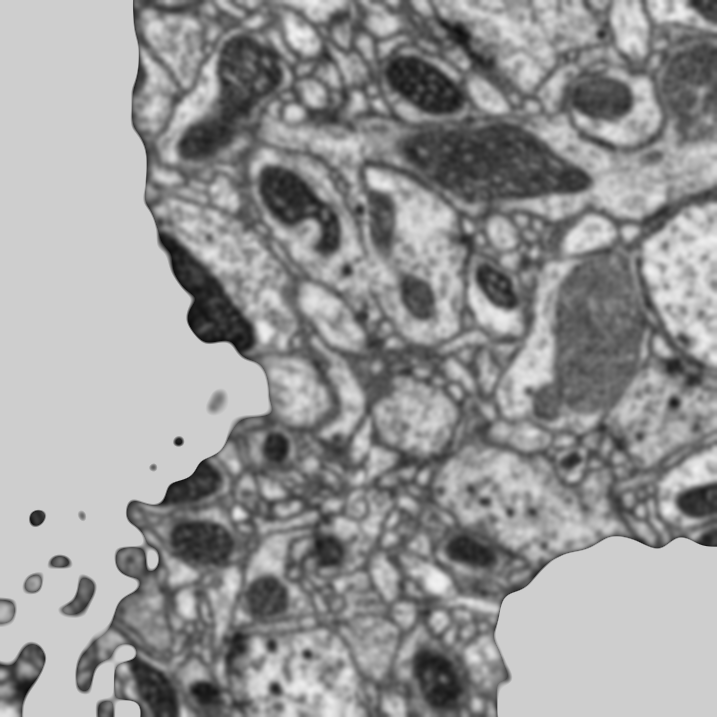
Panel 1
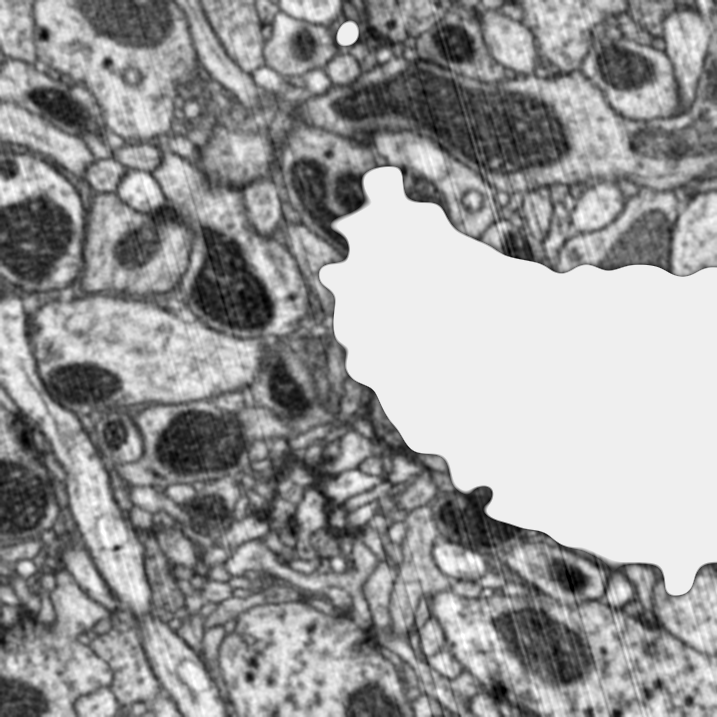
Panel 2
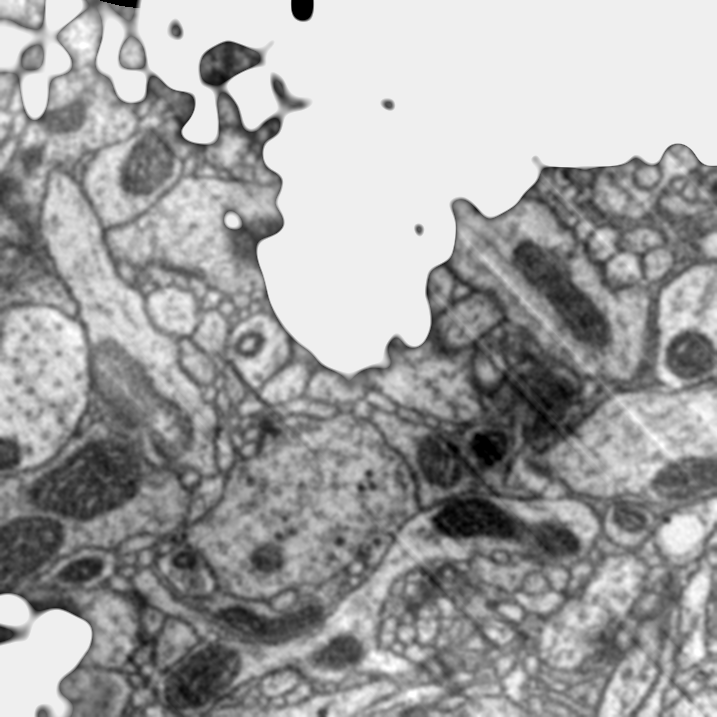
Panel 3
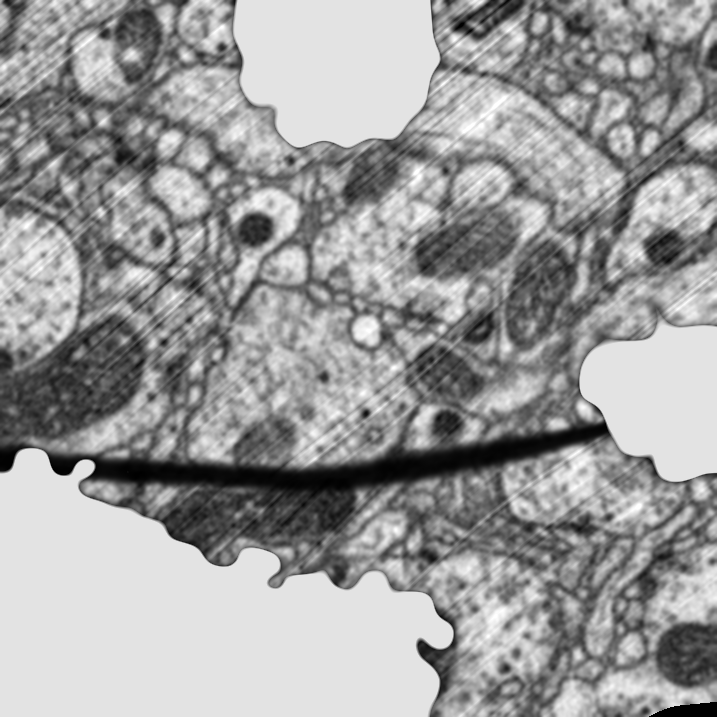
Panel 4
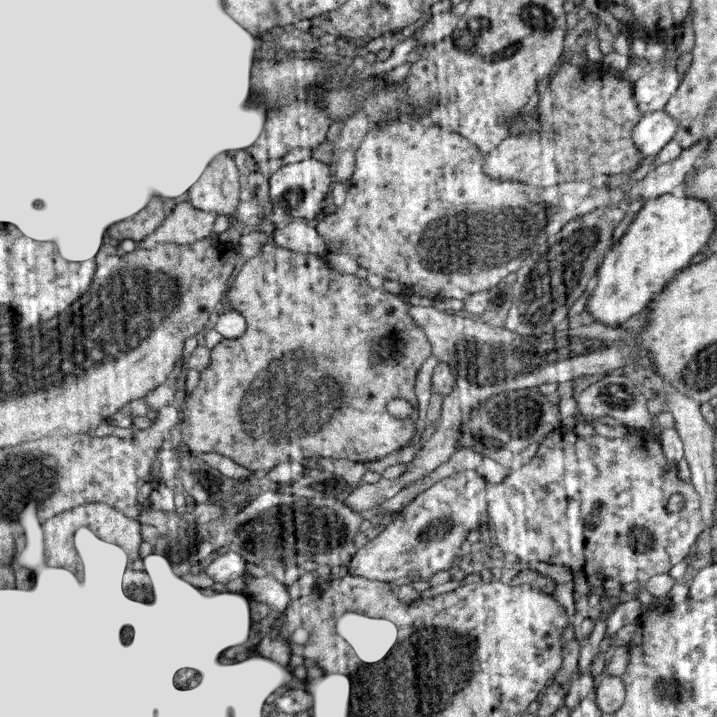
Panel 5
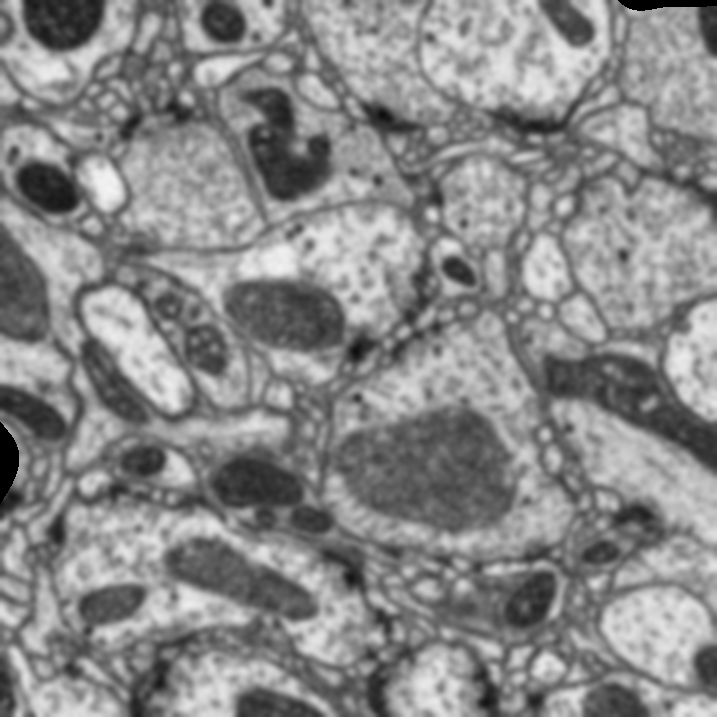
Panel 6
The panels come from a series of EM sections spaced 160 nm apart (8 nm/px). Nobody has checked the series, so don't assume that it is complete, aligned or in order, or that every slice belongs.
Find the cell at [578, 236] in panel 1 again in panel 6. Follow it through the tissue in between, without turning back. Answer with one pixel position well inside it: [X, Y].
[544, 271]

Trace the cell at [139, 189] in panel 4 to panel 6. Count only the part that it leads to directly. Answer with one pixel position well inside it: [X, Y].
[640, 254]

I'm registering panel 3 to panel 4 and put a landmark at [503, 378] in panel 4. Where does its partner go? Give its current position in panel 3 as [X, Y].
[521, 472]

